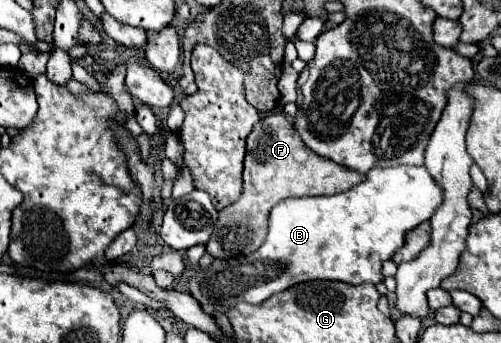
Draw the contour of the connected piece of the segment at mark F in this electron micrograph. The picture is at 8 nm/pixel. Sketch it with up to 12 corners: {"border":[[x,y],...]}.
{"border":[[283,112],[247,136],[243,194],[207,252],[249,256],[291,196],[345,192],[365,174],[309,152]]}

